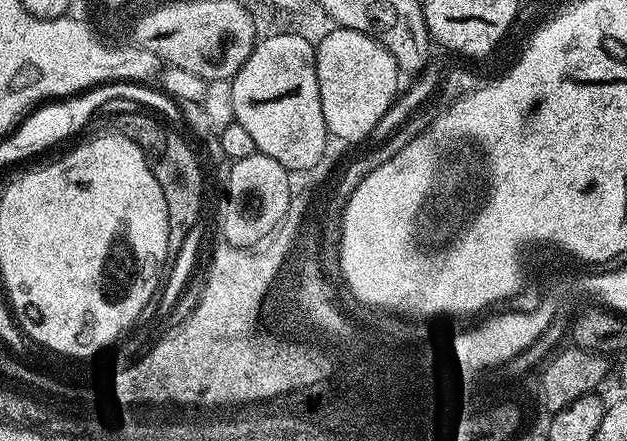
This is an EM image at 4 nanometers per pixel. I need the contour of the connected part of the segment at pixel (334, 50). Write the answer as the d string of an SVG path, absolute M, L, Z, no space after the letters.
M341 28L331 29L316 44L316 73L318 74L318 94L322 98L322 118L326 118L326 126L333 137L345 140L348 144L356 144L359 140L367 141L378 120L386 114L395 103L401 91L400 77L402 71L395 58L374 37L367 36L358 30Z

